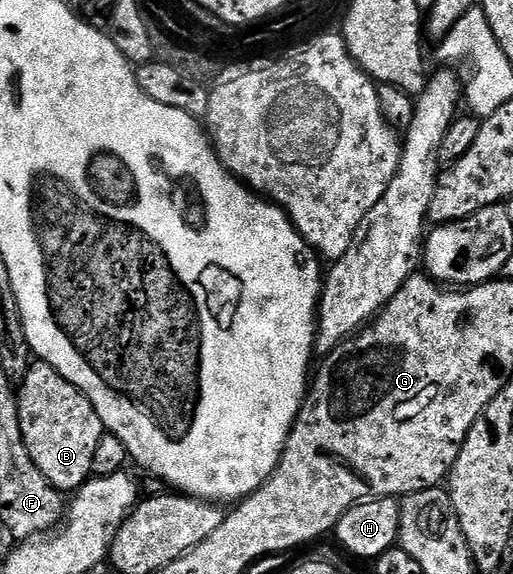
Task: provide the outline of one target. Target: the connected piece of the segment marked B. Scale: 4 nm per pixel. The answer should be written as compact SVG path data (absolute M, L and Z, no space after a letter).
M43 362L30 364L28 373L19 381L16 397L22 438L26 438L26 450L30 450L34 466L61 492L75 493L92 476L94 450L98 450L98 442L106 431L90 398L78 386L66 382L54 366Z

